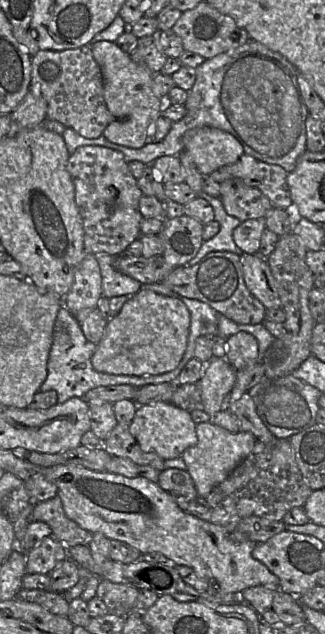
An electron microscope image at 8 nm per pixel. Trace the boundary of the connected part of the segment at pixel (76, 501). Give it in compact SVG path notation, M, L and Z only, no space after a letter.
M54 465L41 468L41 473L57 487L57 495L62 501L67 517L90 534L101 533L109 540L129 544L142 554L159 552L168 557L174 566L183 565L193 569L196 575L223 593L239 594L250 587L264 586L279 589L276 575L260 561L252 557L257 543L248 540L236 529L230 534L221 526L201 520L187 511L181 510L157 483L144 477L128 478L121 474L99 472L80 465Z

